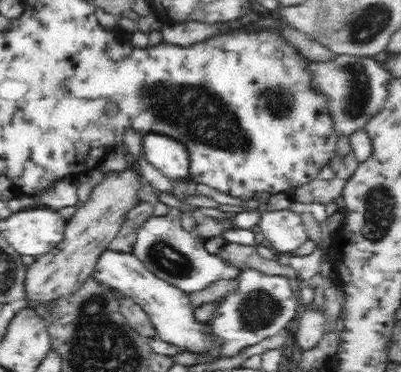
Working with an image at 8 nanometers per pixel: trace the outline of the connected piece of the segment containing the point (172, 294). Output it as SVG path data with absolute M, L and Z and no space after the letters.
M103 250L96 259L92 276L100 284L116 289L142 306L156 327L158 337L163 341L186 347L188 352L198 356L209 354L209 350L218 345L214 338L207 336L205 323L194 320L194 310L184 291L152 274L132 253Z

